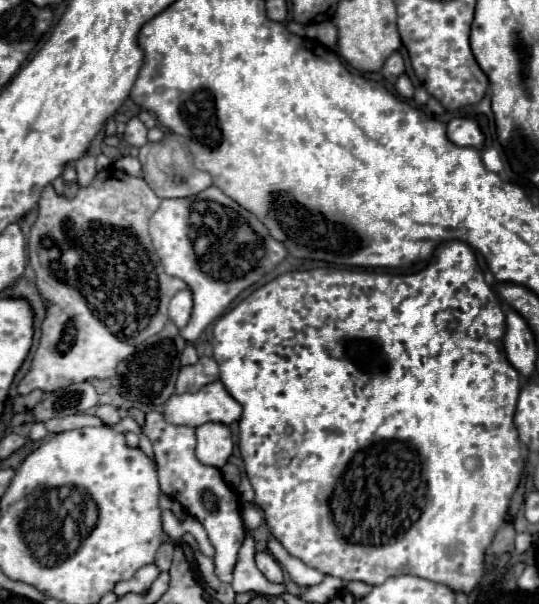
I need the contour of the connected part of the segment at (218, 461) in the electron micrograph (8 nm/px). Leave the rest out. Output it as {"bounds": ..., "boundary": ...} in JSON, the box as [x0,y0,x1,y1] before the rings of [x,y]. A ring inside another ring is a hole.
{"bounds":[197,422,233,468],"boundary":[[[207,422],[197,428],[197,460],[205,466],[223,468],[233,454],[233,436],[225,424]]]}

